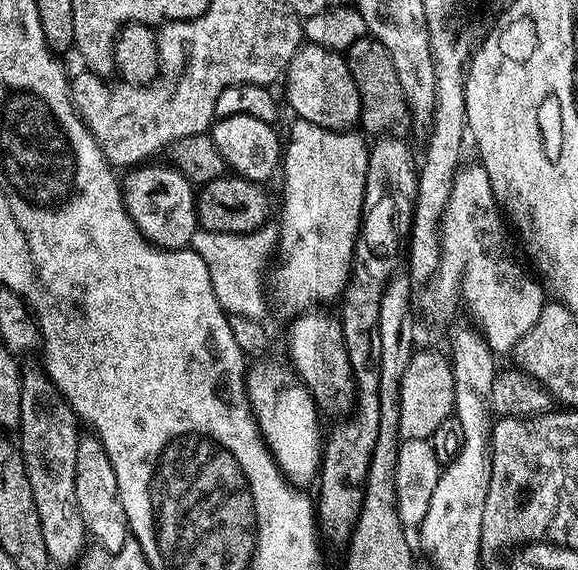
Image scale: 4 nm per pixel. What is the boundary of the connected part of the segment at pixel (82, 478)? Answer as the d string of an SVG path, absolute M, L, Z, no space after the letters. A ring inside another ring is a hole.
M81 436L78 443L78 463L74 479L74 495L78 499L78 511L87 536L96 540L95 544L105 551L121 549L129 540L128 520L122 511L122 501L118 499L118 479L114 479L114 467L110 455L102 447L99 437Z

